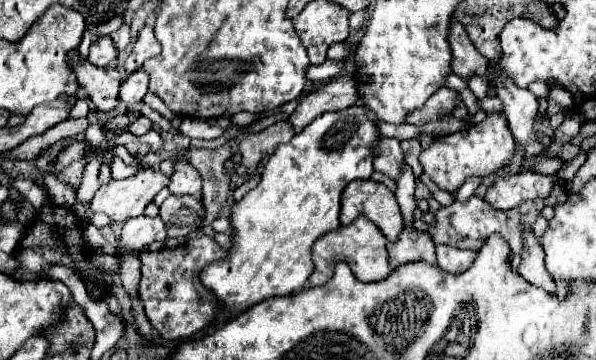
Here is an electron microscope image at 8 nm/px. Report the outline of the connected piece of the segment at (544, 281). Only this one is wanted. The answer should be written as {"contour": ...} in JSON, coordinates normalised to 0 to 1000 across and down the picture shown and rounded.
{"contour":[[[879,642],[879,697],[876,697],[869,753],[893,792],[916,803],[919,814],[936,808],[926,764],[919,764],[919,753],[913,742],[913,692],[909,692],[906,669],[899,664],[896,642]]]}

